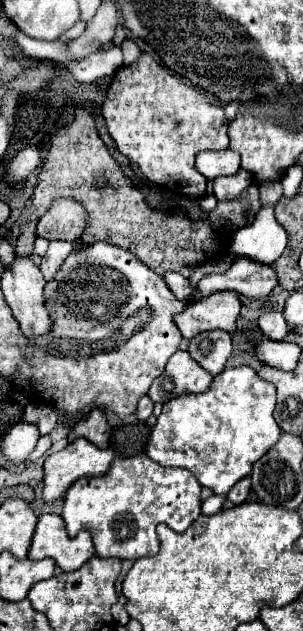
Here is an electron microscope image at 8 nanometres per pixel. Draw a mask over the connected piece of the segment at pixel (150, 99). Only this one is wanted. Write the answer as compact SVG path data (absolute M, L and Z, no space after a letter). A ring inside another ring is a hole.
M143 52L132 66L120 68L112 84L106 92L106 100L102 104L102 116L106 118L108 132L114 138L118 150L134 160L142 174L177 196L193 199L202 198L206 194L206 178L196 172L194 158L202 150L224 150L228 148L228 128L224 124L224 110L218 104L212 104L198 88L186 86L186 82L178 80L178 76L170 74L170 70L149 54Z

